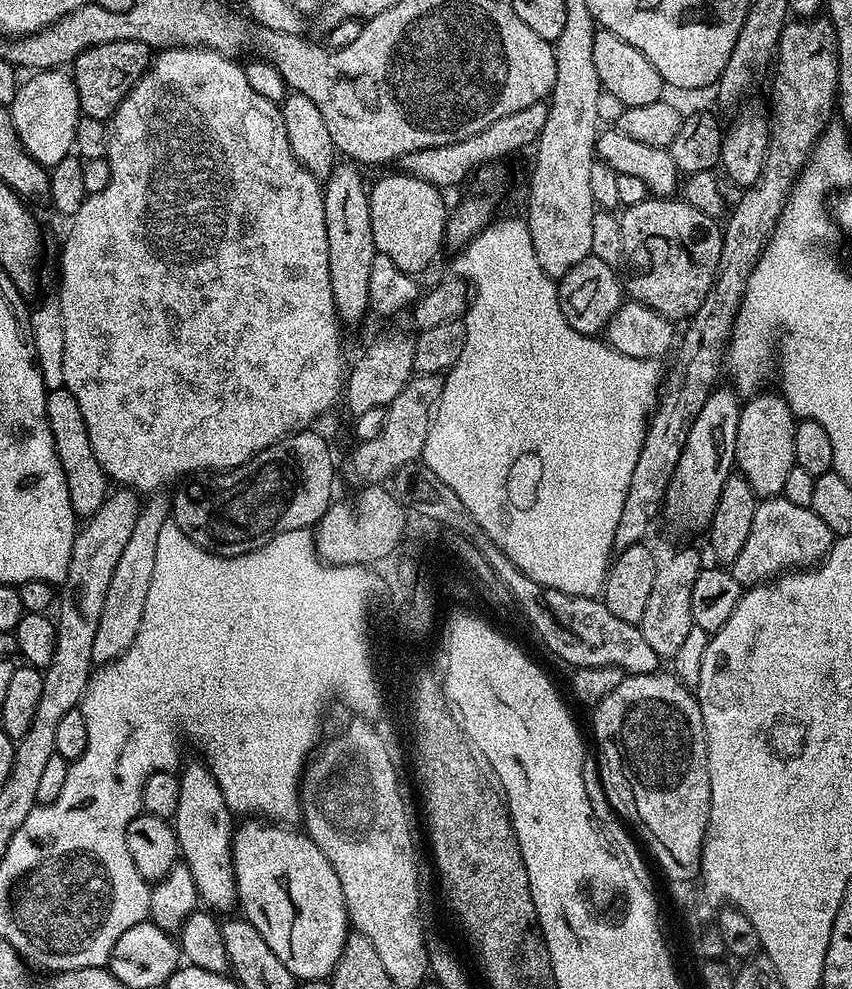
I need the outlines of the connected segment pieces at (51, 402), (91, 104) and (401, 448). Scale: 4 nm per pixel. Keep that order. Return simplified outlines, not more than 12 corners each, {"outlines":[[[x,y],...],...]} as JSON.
{"outlines":[[[66,387],[46,414],[77,517],[93,516],[110,491]],[[142,42],[70,65],[81,113],[107,121],[149,66]],[[413,375],[382,434],[355,445],[356,486],[423,457],[443,375]]]}

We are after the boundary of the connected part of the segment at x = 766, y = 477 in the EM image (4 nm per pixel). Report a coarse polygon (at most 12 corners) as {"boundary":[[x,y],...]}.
{"boundary":[[753,395],[738,418],[739,475],[760,498],[796,467],[798,423],[783,395]]}

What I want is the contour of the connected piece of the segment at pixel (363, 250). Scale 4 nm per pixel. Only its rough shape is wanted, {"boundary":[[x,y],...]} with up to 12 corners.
{"boundary":[[355,163],[323,185],[330,290],[345,325],[369,315],[377,254]]}

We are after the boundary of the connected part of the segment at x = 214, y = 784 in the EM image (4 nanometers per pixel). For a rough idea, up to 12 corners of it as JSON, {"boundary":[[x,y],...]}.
{"boundary":[[207,764],[179,769],[176,846],[213,913],[237,907],[234,813]]}

